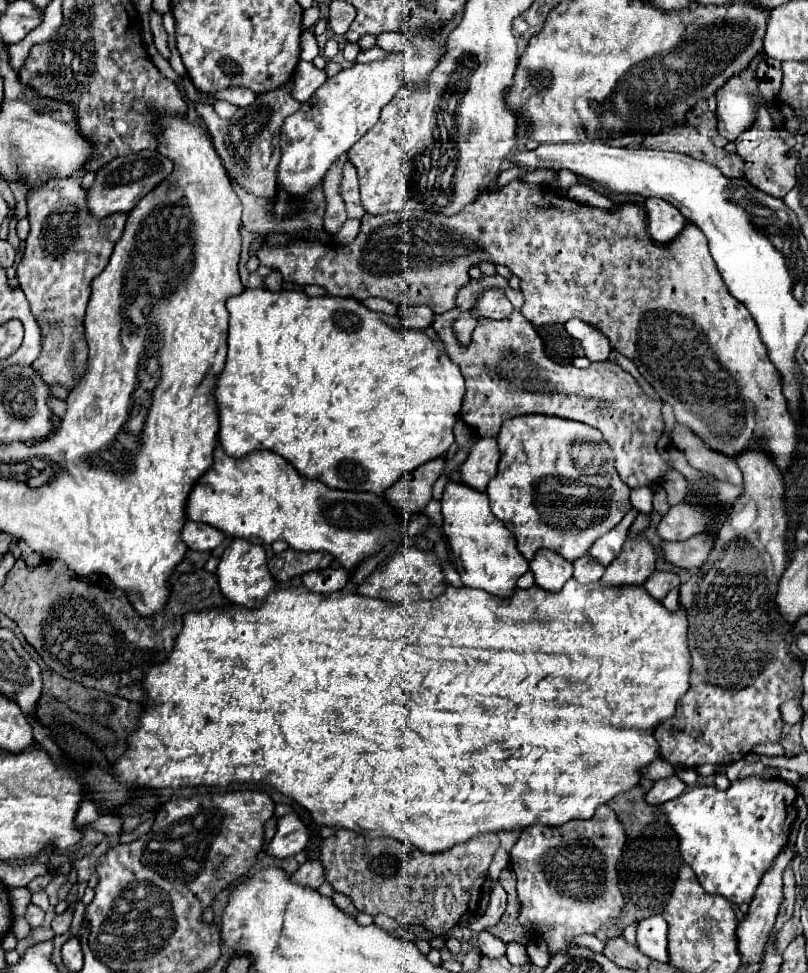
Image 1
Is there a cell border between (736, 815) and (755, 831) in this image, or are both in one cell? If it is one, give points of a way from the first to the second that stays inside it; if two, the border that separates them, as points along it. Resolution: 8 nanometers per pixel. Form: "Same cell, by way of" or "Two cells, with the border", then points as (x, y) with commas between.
Same cell, by way of (736, 834)

